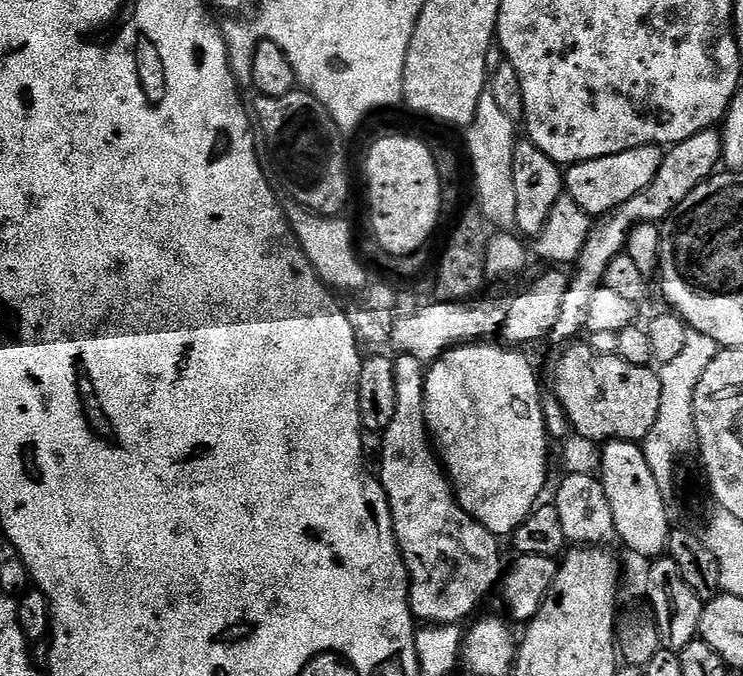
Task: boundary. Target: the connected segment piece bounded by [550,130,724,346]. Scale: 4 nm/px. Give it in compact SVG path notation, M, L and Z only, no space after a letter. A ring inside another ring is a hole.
M716 130L699 132L694 138L686 138L686 142L671 145L664 153L662 166L658 166L658 174L654 174L654 182L646 190L634 194L630 202L622 202L613 212L601 216L591 225L589 236L582 246L581 254L574 263L576 273L571 273L570 283L566 290L566 298L562 298L562 314L558 314L558 322L554 322L551 343L567 345L575 341L576 336L588 326L590 302L594 302L594 294L605 283L604 275L608 272L608 263L616 255L623 253L628 246L628 235L639 224L659 225L668 219L672 209L690 190L694 190L703 180L717 171L722 160L724 142L721 133Z

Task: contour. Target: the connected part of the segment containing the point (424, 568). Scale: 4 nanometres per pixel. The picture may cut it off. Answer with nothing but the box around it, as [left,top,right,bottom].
[378,354,506,625]

